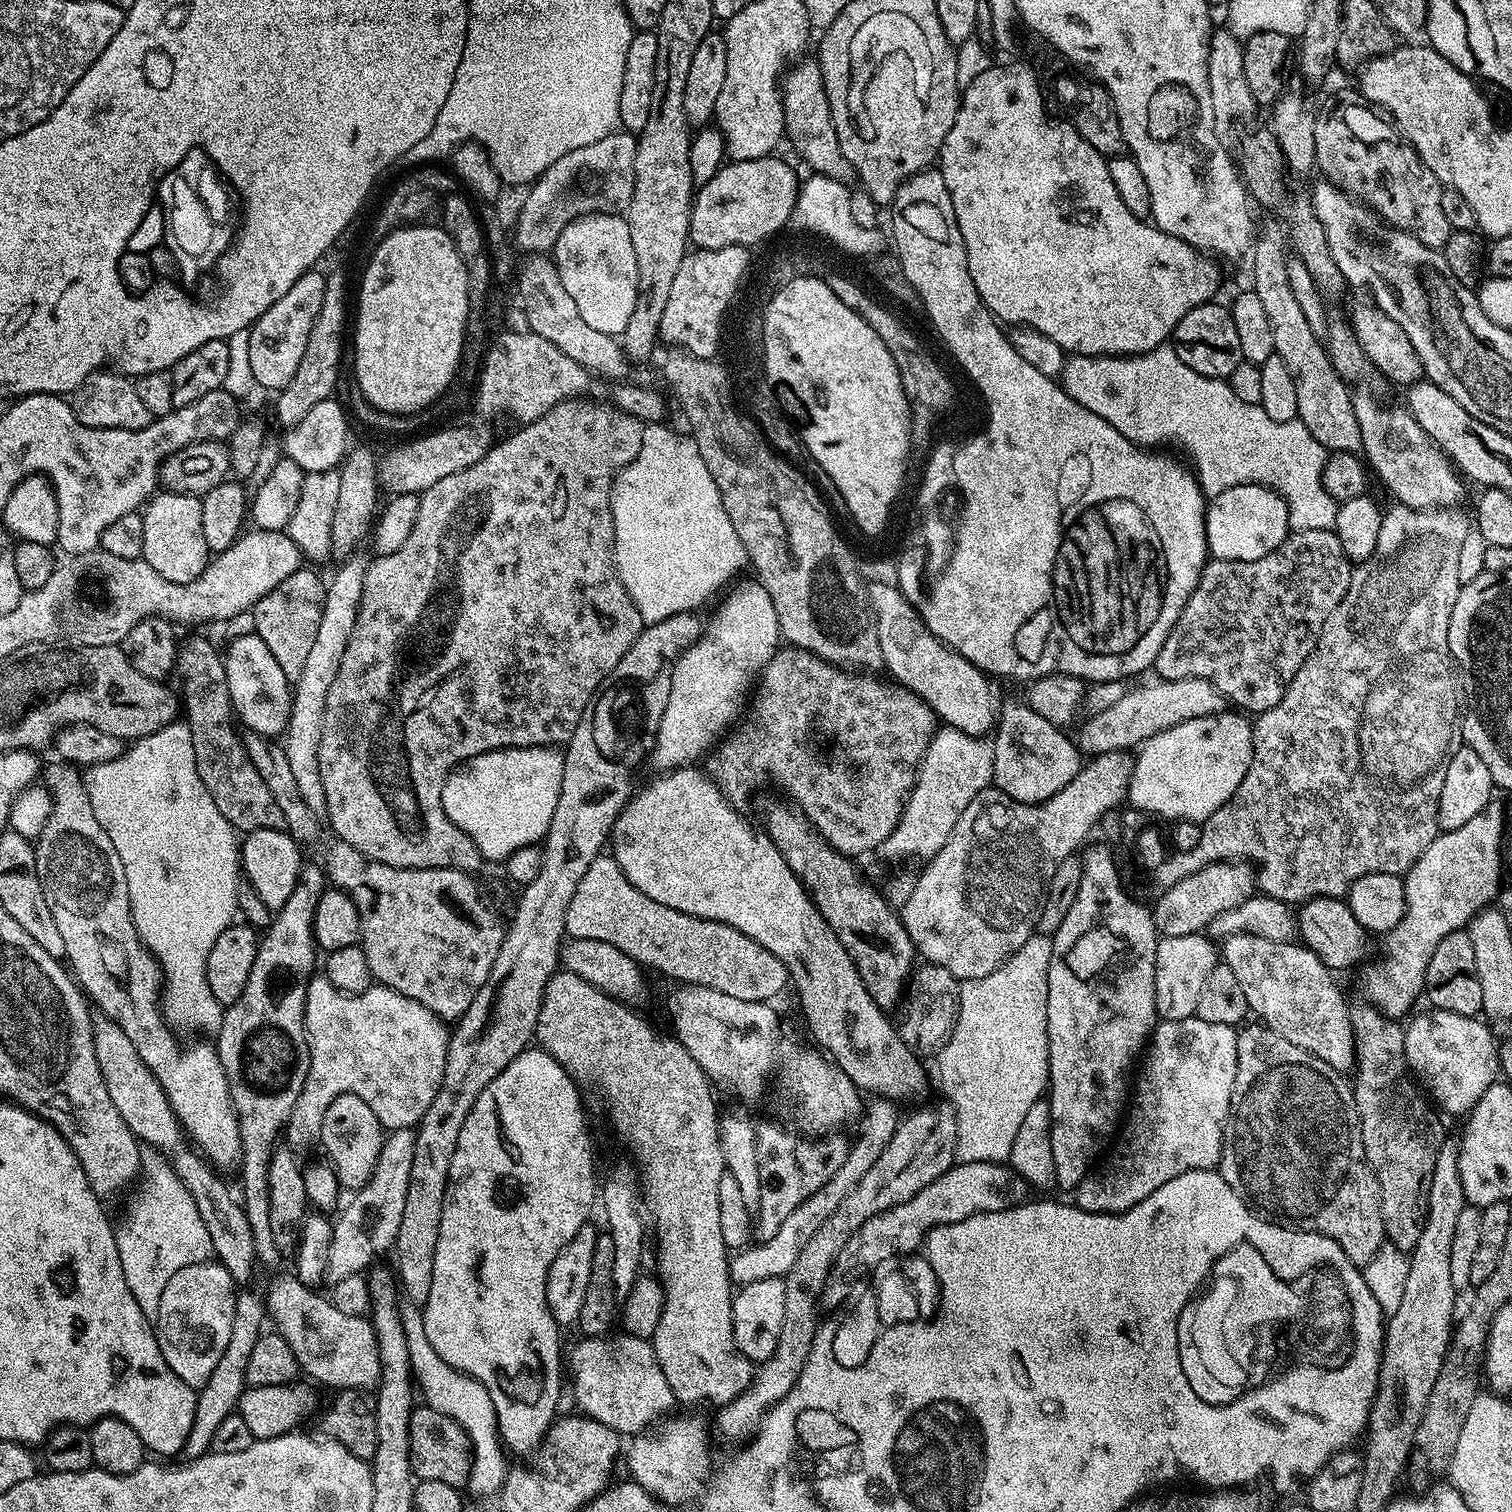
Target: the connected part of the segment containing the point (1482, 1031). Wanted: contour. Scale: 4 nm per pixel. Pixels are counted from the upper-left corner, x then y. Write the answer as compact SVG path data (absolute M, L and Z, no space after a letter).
M1432 1008L1421 1016L1413 1015L1404 1028L1404 1057L1408 1071L1422 1085L1431 1103L1441 1113L1463 1117L1486 1094L1491 1084L1498 1080L1498 1040L1492 1037L1489 1025L1483 1019L1466 1014L1450 1014L1450 1010Z

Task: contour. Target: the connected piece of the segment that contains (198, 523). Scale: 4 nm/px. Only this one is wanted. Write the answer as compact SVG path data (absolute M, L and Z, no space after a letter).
M161 491L153 495L152 499L142 509L143 537L142 559L166 582L194 582L202 570L206 570L210 553L206 546L206 538L202 531L202 502L199 496L187 496L177 492Z

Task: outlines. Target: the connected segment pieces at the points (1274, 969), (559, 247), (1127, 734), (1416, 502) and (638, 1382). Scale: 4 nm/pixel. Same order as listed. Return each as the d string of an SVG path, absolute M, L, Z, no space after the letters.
M1234 934L1222 941L1222 963L1234 970L1246 994L1251 1015L1265 1028L1274 1030L1274 1034L1282 1034L1286 1042L1294 1042L1294 1046L1301 1048L1307 1055L1325 1060L1342 1074L1353 1071L1356 1039L1352 1033L1350 1004L1344 1001L1339 986L1332 981L1333 969L1327 968L1303 943L1270 942L1270 938L1258 938L1254 934Z
M598 212L590 216L579 216L572 220L558 236L554 249L554 263L562 278L562 286L566 286L566 294L574 298L574 306L578 306L578 314L594 330L602 330L602 334L623 337L626 322L630 322L630 314L634 314L634 302L638 298L638 262L634 258L634 245L630 242L630 226L623 215L611 212Z
M1178 678L1177 680L1153 679L1153 684L1144 684L1141 688L1129 687L1115 706L1102 710L1102 714L1094 714L1079 725L1080 733L1074 740L1085 757L1091 758L1139 749L1154 734L1162 734L1162 730L1170 730L1182 722L1190 722L1190 718L1216 716L1225 711L1224 695L1210 682L1202 678Z
M1358 391L1352 397L1352 405L1354 418L1358 418L1358 430L1362 430L1362 452L1367 465L1375 477L1377 474L1392 491L1393 501L1408 508L1423 509L1455 508L1461 503L1459 500L1464 496L1465 481L1457 474L1448 457L1429 438L1426 430L1418 426L1407 407L1387 408L1370 393Z
M620 1334L617 1340L608 1339L604 1336L580 1338L573 1346L572 1353L569 1356L567 1353L566 1372L572 1375L572 1396L580 1407L577 1409L591 1420L602 1422L621 1434L643 1433L661 1418L667 1417L673 1411L672 1407L677 1407L676 1395L670 1390L670 1382L666 1382L666 1374L662 1374L662 1366L658 1366L658 1358L645 1337Z

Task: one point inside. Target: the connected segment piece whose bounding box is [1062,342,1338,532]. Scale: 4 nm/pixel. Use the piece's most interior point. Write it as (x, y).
(1151, 399)

